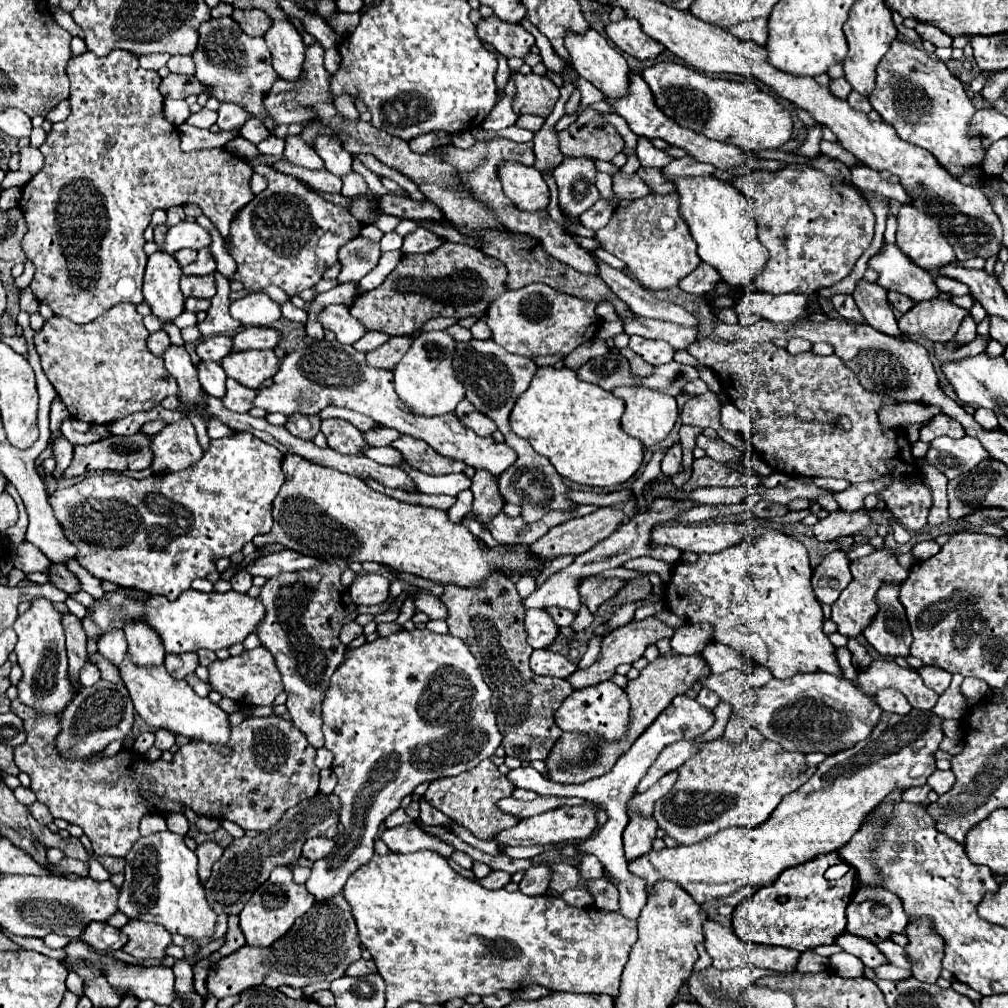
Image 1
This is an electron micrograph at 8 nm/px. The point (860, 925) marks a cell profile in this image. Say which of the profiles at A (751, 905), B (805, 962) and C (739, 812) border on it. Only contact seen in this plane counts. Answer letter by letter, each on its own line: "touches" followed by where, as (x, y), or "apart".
A: touches (847, 906)
B: apart
C: apart

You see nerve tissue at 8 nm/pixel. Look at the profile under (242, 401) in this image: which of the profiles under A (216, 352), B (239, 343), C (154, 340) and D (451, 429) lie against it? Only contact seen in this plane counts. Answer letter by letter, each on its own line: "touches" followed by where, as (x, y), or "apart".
A: apart
B: apart
C: apart
D: touches (255, 398)

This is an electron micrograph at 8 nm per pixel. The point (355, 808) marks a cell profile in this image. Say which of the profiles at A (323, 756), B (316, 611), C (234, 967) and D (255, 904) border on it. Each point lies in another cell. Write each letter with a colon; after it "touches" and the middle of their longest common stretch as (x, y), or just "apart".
A: touches (332, 754)
B: touches (322, 703)
C: touches (328, 897)
D: touches (310, 893)

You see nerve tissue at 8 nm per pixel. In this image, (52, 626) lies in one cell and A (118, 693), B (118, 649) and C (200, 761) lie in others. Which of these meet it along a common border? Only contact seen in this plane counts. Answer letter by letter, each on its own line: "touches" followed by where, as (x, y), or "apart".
A: touches (70, 699)
B: apart
C: touches (36, 708)

